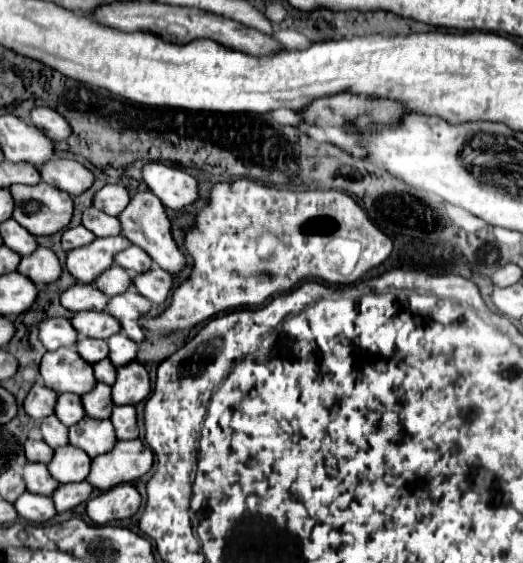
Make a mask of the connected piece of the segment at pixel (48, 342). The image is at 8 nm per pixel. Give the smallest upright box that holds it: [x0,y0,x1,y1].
[40,316,78,350]

